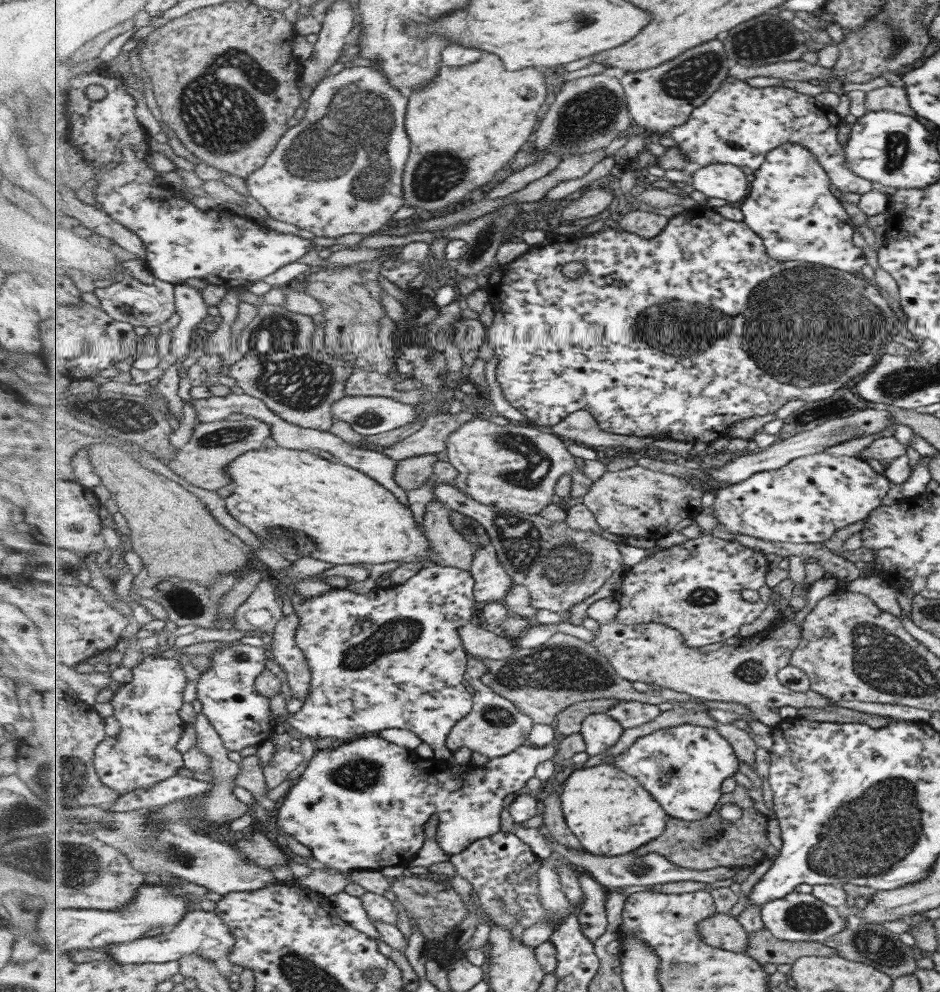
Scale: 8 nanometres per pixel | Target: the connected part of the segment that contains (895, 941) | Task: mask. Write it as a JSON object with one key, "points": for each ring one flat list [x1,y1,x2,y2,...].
{"points":[[849,924,842,931,831,935,823,946,835,950,835,956,852,960,853,962,868,963,869,966,876,967,887,976,903,976,912,974,916,969,915,961,919,953,911,946,905,946,899,941,898,934,887,931,880,924]]}

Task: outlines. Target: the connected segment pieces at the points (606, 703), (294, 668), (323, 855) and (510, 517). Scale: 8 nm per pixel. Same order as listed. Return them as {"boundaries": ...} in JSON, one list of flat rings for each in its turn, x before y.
{"boundaries":[[[604,698,577,702,558,714,554,730,558,737,580,733,585,718,593,713,609,712,619,699]],[[296,612,284,616,277,623,271,636,270,656,286,671,288,686,291,688,288,697,305,700,311,688,312,672,303,649,296,641,299,625,300,618]],[[379,735,358,737,348,743,339,743,335,747,325,749,314,754,310,763,307,765,304,773,298,778,298,781,290,787,289,791,285,794,285,797,278,803,277,808,277,821,273,822,273,828,279,828,283,833,296,839,301,845,308,847,312,853,313,858,325,864,329,869,337,870,341,874,350,875,351,872,375,870,381,871,388,866,409,866,414,858,417,858,421,849,423,849,425,839,425,824,429,824,431,815,436,814,438,817,438,831,436,832,437,841,443,848,445,853,453,856,460,854,461,852,468,850,469,846,472,846,475,842,482,839,487,839,498,834,501,830,501,820,506,813,503,812,505,808,505,798,511,794,511,792,517,792,521,788,525,788,528,785,531,778,535,778,535,770,541,762,545,760,553,760,557,756,557,742,558,737,552,741,549,745,543,747,535,746,520,746,511,754,504,757,497,757,488,759,485,766,470,766,467,765,466,769,460,774,451,774,451,764,437,759,435,756,430,758,420,758,415,751,405,746,397,746,385,738,381,738]],[[434,479,435,498,452,509,476,518,492,536,491,547,508,570,514,584,522,584,531,594,531,604,563,613,593,596,623,564,618,539,600,530,573,530,566,521,547,520,538,514,525,514,477,502,453,484]]]}

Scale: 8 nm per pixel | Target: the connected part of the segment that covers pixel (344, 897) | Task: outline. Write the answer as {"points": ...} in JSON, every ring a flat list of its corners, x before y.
{"points":[[341,892,330,896,330,900,333,902,338,915,349,922,353,928,368,934,371,938,374,938,373,940,383,941,380,932,372,925,373,919,370,918,365,910,362,897,355,897]]}

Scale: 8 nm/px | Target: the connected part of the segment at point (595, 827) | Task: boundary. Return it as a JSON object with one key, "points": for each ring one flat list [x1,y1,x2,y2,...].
{"points":[[614,764,581,766,571,772,563,792,563,810,571,830,579,836,589,853,601,856,620,856,633,853,661,837,668,826,669,814,645,790,637,778,619,770]]}

